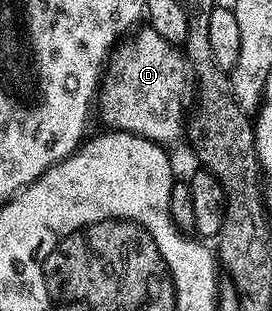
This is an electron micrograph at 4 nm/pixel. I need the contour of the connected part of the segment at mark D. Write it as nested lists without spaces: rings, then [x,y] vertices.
[[[145,25],[136,32],[135,37],[118,42],[113,54],[109,56],[99,92],[99,119],[101,115],[106,128],[130,131],[156,143],[170,145],[169,143],[175,142],[184,131],[186,134],[185,106],[192,99],[194,102],[195,72],[188,55],[180,46],[171,41],[163,41],[163,37],[159,37],[159,33],[155,33],[153,27]]]

